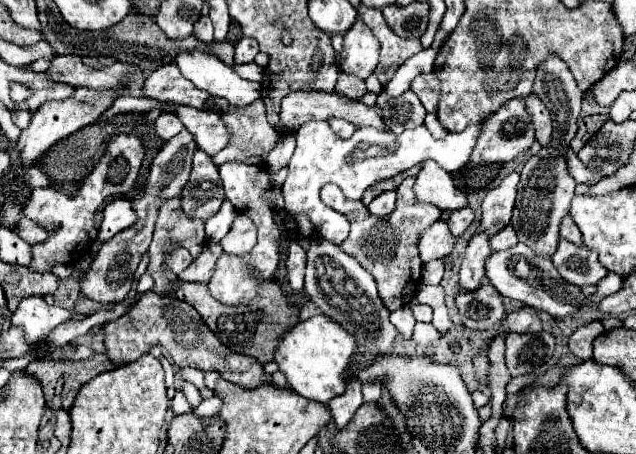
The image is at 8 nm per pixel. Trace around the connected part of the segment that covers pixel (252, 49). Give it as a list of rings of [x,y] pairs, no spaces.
[[[242,37],[236,43],[236,53],[234,53],[234,63],[242,65],[242,63],[252,63],[254,57],[258,53],[258,43],[250,37]]]

